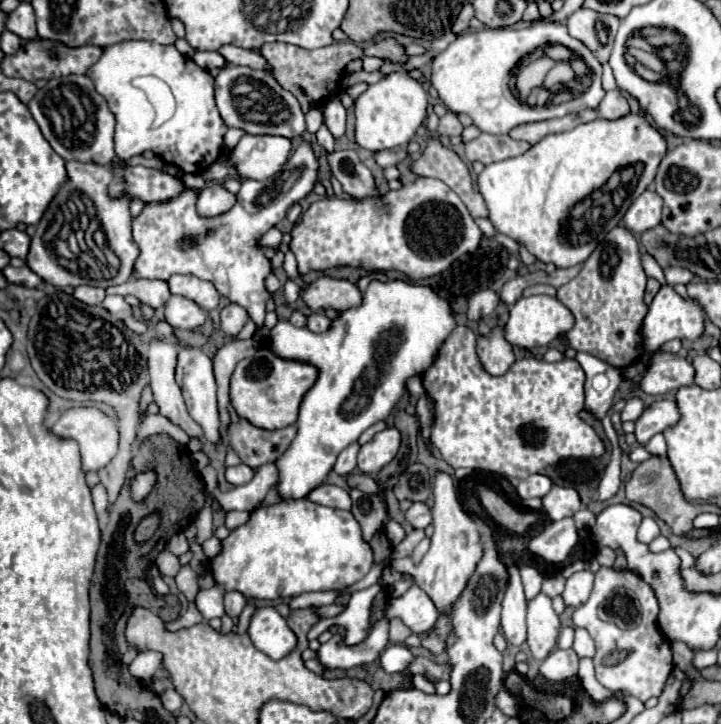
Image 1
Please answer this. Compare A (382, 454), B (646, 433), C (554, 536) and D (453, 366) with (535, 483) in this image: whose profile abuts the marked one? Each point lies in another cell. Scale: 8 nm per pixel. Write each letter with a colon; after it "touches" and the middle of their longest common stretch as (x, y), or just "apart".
A: apart
B: apart
C: apart
D: touches (531, 474)

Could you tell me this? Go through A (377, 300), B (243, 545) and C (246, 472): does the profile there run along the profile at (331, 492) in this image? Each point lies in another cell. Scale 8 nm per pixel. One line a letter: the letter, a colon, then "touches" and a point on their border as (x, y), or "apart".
A: touches (315, 488)
B: touches (326, 505)
C: apart

